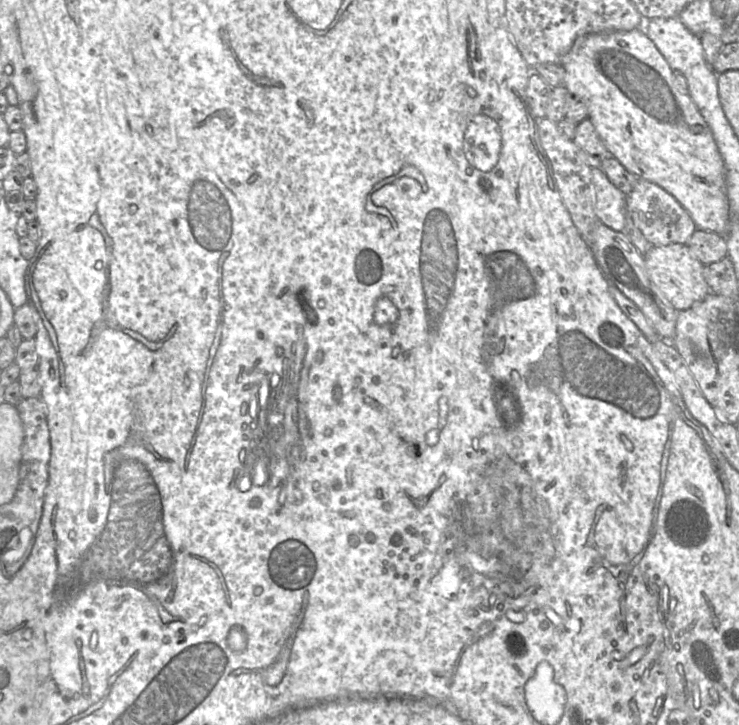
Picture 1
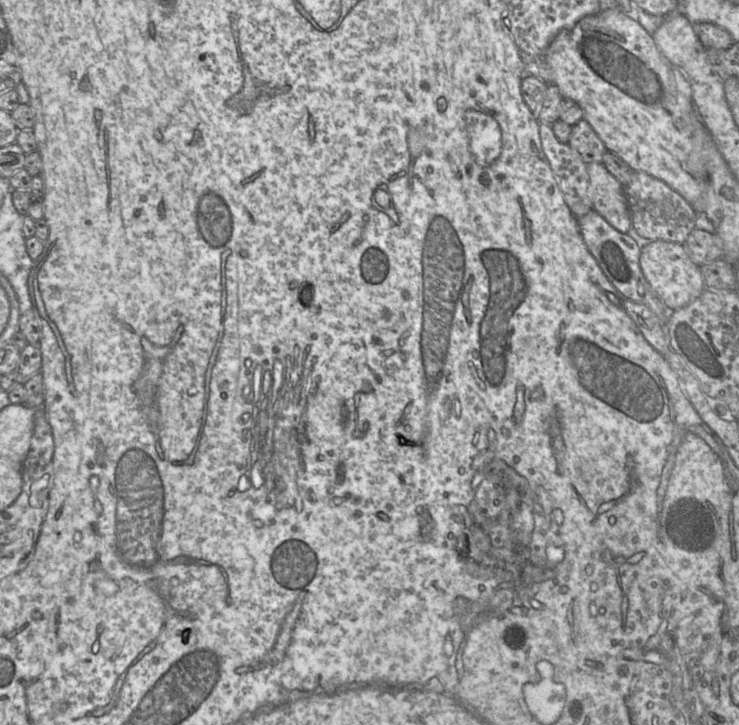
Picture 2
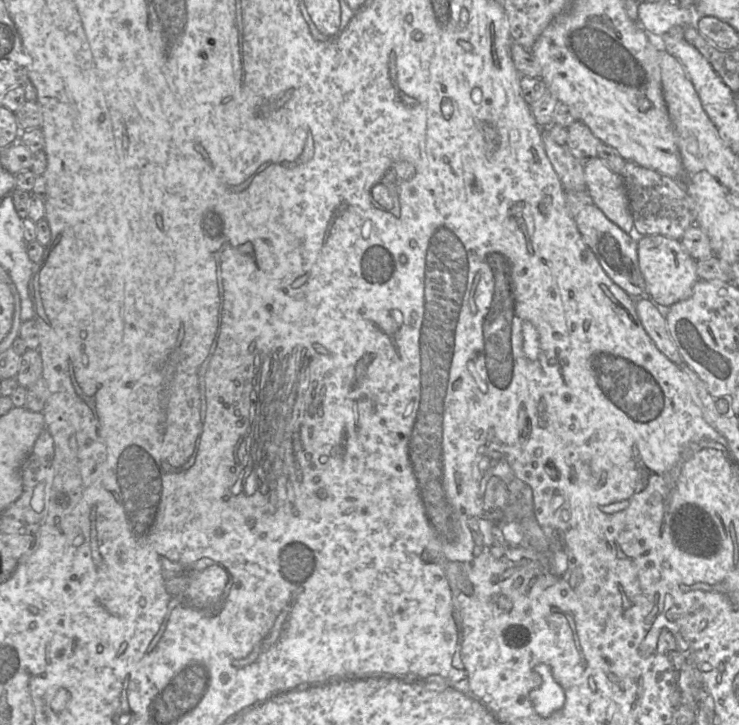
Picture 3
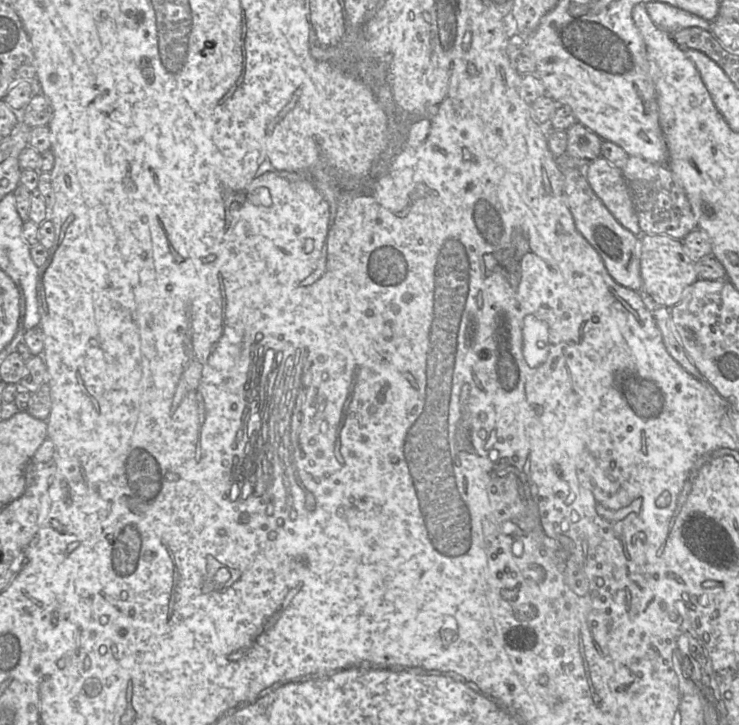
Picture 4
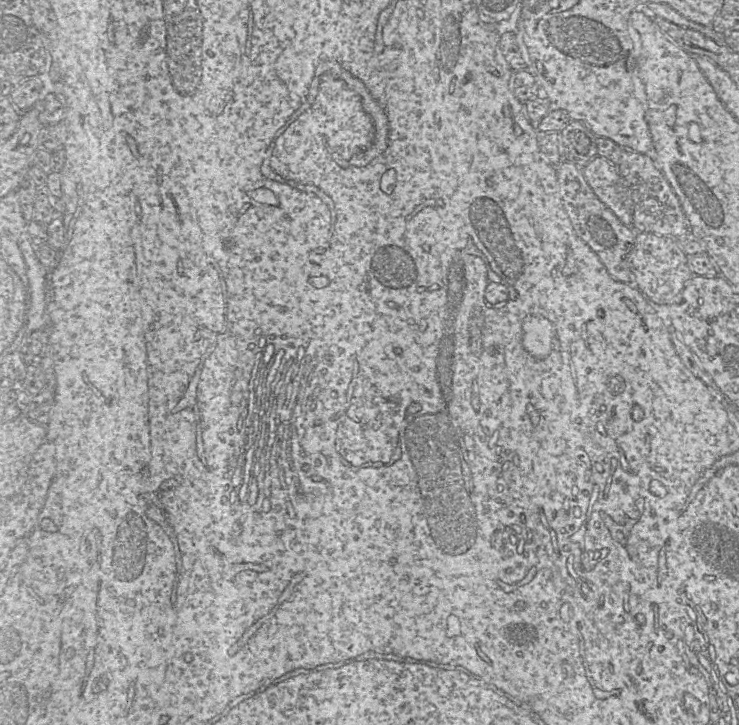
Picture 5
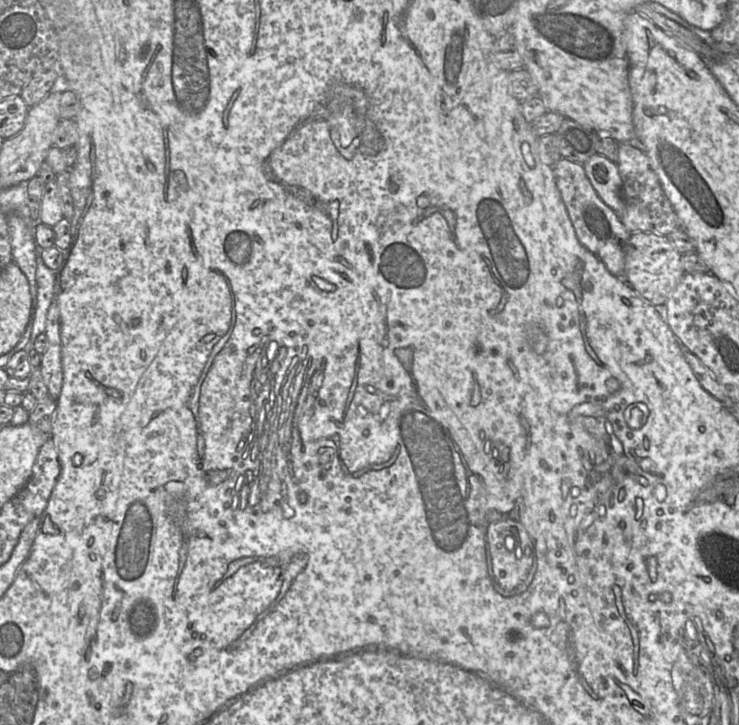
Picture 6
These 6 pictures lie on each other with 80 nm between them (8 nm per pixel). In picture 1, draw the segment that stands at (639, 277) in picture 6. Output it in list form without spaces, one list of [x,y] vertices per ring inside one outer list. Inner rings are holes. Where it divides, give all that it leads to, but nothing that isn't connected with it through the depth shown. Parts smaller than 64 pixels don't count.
[[[686,244],[654,246],[644,256],[648,277],[663,299],[678,312],[702,301],[710,288],[704,277],[704,265],[690,252]]]

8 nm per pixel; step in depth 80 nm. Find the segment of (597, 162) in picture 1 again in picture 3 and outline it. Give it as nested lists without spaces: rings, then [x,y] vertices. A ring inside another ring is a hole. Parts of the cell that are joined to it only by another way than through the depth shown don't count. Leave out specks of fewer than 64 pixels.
[[[582,121],[574,122],[568,128],[567,147],[570,153],[583,165],[598,158],[598,148],[602,141],[593,135]]]

